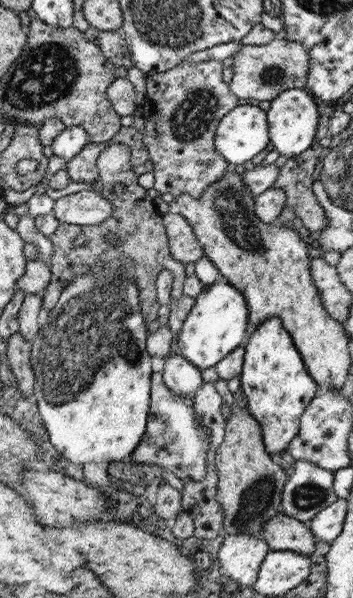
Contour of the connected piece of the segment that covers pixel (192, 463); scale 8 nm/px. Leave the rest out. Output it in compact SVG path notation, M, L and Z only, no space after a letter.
M153 372L150 382L149 417L145 433L130 455L131 461L137 464L158 465L161 471L165 468L183 482L203 479L207 470L205 457L209 449L209 434L195 422L193 398L173 393L163 383L161 372Z

